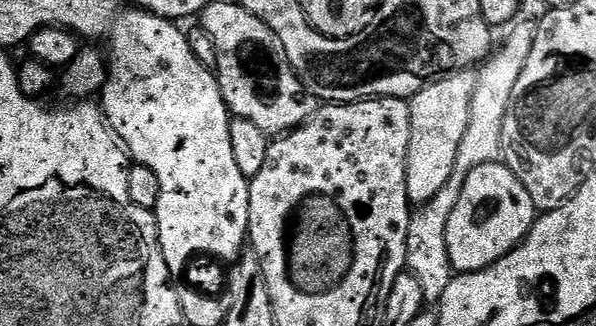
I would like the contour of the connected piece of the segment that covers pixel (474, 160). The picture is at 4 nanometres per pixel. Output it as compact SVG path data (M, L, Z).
M517 20L507 30L508 38L504 46L497 48L479 66L476 73L474 99L470 99L470 123L466 123L466 135L462 135L462 144L458 146L458 159L454 162L454 172L442 191L434 195L424 205L419 206L412 214L412 222L406 235L406 269L413 273L424 285L424 299L428 303L439 302L440 297L450 287L454 270L446 251L446 223L450 223L450 211L458 207L458 198L462 195L462 187L466 183L466 175L474 171L474 167L482 167L486 163L494 163L503 158L503 123L506 120L507 107L521 78L526 59L534 44L536 25L531 21Z

